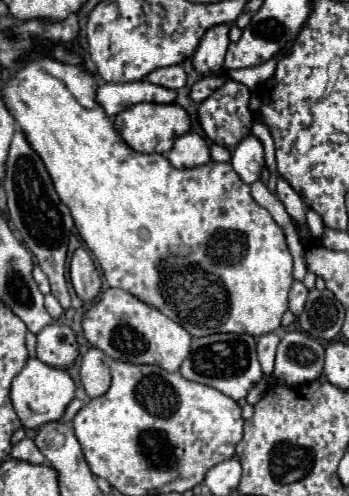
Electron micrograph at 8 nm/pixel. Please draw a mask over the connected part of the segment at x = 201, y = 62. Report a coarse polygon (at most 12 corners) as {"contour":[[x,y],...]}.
{"contour":[[228,24],[214,26],[200,40],[192,66],[198,74],[224,66]]}

